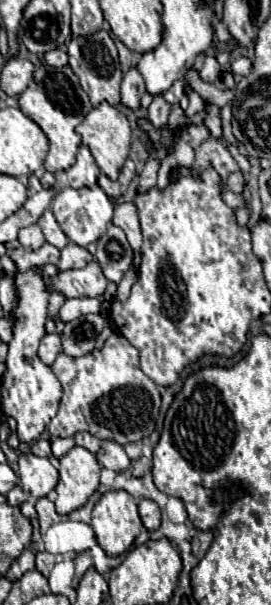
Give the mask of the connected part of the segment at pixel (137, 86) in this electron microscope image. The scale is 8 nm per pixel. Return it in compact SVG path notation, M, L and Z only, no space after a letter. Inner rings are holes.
M129 69L129 73L123 77L121 83L121 105L131 111L137 111L143 93L145 93L143 77L135 69Z

